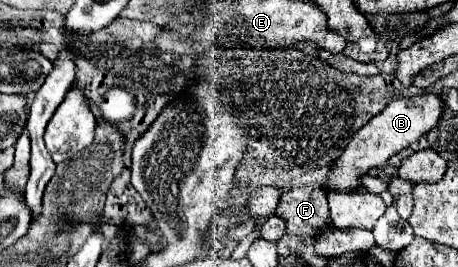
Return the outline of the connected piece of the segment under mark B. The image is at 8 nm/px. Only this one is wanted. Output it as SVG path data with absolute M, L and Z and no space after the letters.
M432 93L414 95L410 99L396 99L392 101L382 113L372 117L360 131L354 133L350 143L346 145L344 153L334 161L334 167L328 173L326 193L340 191L340 193L356 193L362 189L362 177L376 165L386 165L386 161L400 153L404 147L416 143L424 133L428 133L440 119L442 113L442 99Z

